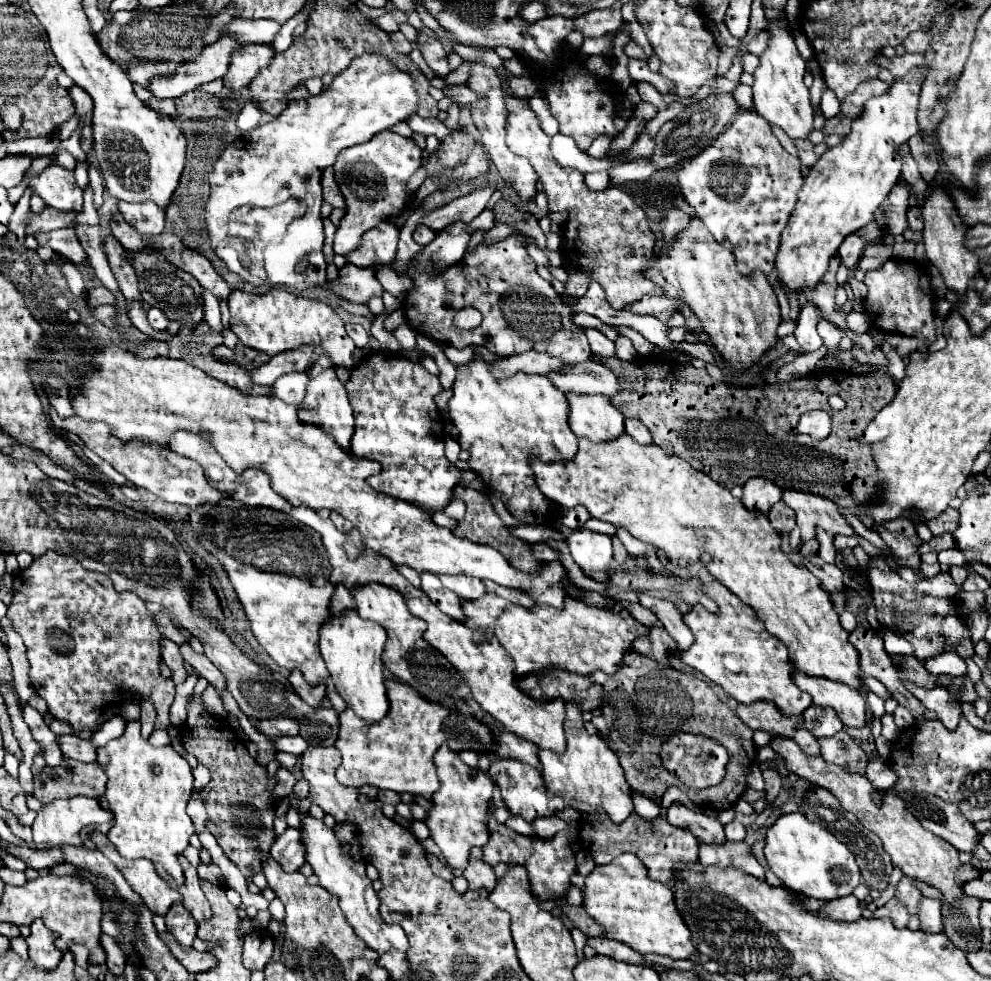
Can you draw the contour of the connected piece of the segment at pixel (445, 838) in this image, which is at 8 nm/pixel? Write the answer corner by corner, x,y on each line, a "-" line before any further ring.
447,745
437,751
437,773
441,787
433,795
433,809
425,825
431,831
431,839
441,849
447,863
455,869
465,869
469,863
469,853
473,847
483,847
489,839
489,807
491,807
491,793
493,781
485,773
471,771

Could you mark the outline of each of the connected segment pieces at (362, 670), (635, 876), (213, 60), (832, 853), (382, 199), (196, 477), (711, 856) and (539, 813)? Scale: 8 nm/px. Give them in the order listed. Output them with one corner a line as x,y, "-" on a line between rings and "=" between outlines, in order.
349,611
343,617
331,617
321,627
321,655
331,673
331,681
335,683
339,695
345,703
359,715
367,727
379,723
389,711
389,699
385,689
383,661
381,653
385,647
385,631
379,623
361,619
357,611
=
631,853
619,855
603,867
595,867
585,879
585,911
607,929
607,937
629,945
641,955
665,955
671,959
691,959
697,955
697,945
691,941
691,931
683,923
673,899
673,891
655,883
647,875
643,861
=
225,35
217,43
203,47
201,55
177,65
173,77
153,77
149,79
149,93
155,97
179,97
187,91
197,89
203,83
215,81
227,73
227,63
231,59
231,51
239,47
239,43
=
785,813
767,829
765,857
771,871
785,883
785,887
805,897
823,901
841,899
851,895
861,879
855,855
847,845
837,841
819,823
807,821
803,813
=
381,131
371,141
339,153
339,159
335,161
335,177
347,203
347,215
343,217
335,233
335,253
347,255
349,251
355,251
365,231
369,231
383,219
399,215
399,211
405,209
409,199
405,183
417,171
419,161
421,149
415,145
415,141
391,131
=
77,419
77,437
81,437
81,441
85,445
91,445
91,449
101,457
105,459
107,463
111,463
121,475
125,475
129,481
133,481
137,487
143,487
147,491
151,491
153,495
161,497
163,501
169,501
169,503
183,503
191,509
195,509
197,505
203,505
203,503
219,503
221,499
225,497
231,497
231,495
225,495
225,493
219,493
217,489
213,489
205,475
203,475
203,467
187,457
181,457
181,455
175,455
171,451
165,451
165,449
159,449
157,445
149,447
149,445
137,445
137,443
123,443
119,441
115,435
113,435
113,429
105,423
91,423
91,421
83,421
83,419
=
731,843
725,845
705,845
699,847
699,863
703,865
717,865
717,867
735,867
747,875
753,875
755,879
765,881
765,869
759,865
759,861
753,855
747,855
749,845
747,843
=
495,759
489,767
489,775
497,783
501,797
503,797
503,803
511,811
511,815
519,815
529,823
537,817
551,817
567,807
563,799
551,799
547,795
541,773
535,771
533,767
527,767
525,763
519,763
513,759

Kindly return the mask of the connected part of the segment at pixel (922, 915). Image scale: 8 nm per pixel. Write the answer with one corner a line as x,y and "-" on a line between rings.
923,897
919,901
917,917
921,921
921,931
927,933
943,933
943,915
941,915
941,901

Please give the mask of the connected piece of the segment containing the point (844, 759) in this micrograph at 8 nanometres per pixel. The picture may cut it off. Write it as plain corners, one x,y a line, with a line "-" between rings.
839,731
831,739
819,739
819,745
821,745
821,757
827,763
833,763
849,773
853,771
857,775
865,775
867,757
863,749
845,731

